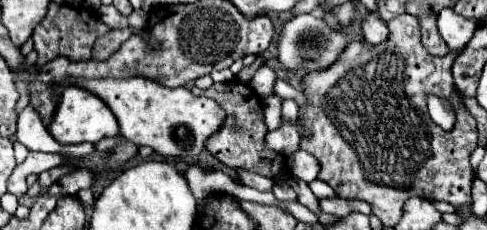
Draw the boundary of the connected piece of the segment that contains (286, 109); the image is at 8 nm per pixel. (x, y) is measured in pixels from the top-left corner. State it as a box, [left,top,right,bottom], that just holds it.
[265,100,299,154]

